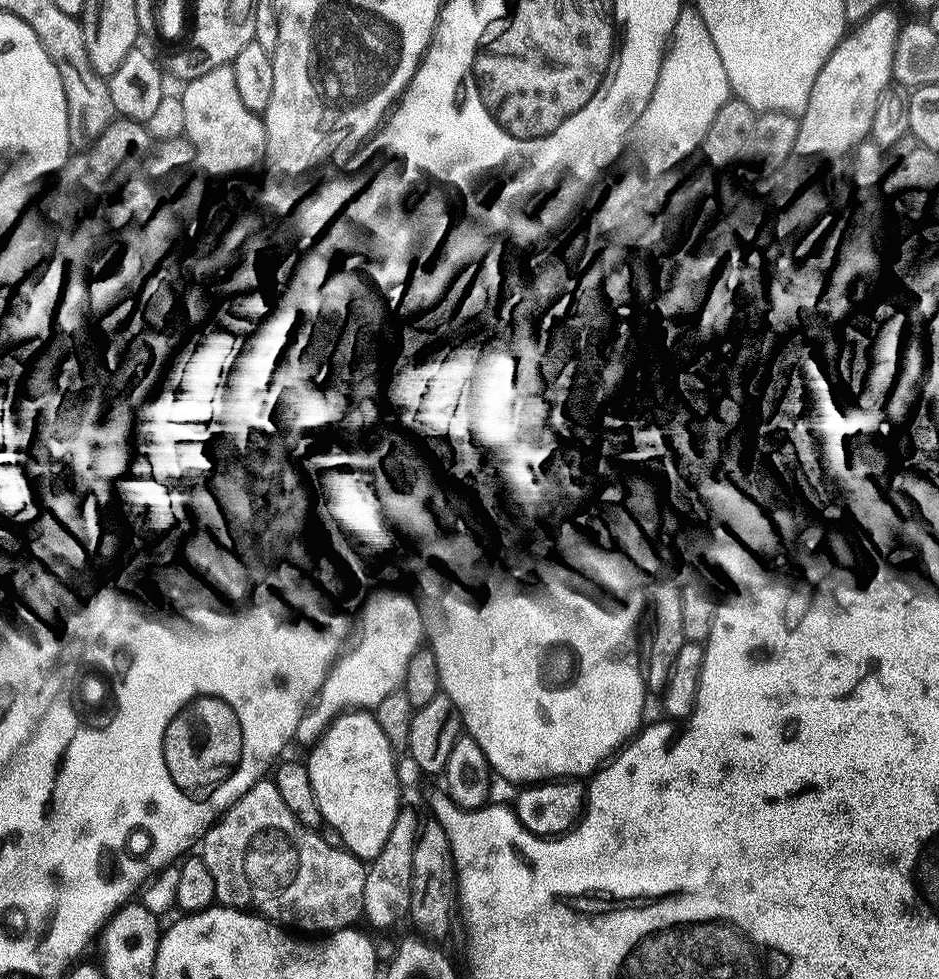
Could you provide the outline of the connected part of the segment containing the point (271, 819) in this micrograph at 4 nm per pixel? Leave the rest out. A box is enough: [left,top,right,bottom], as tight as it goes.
[202,778,368,934]

